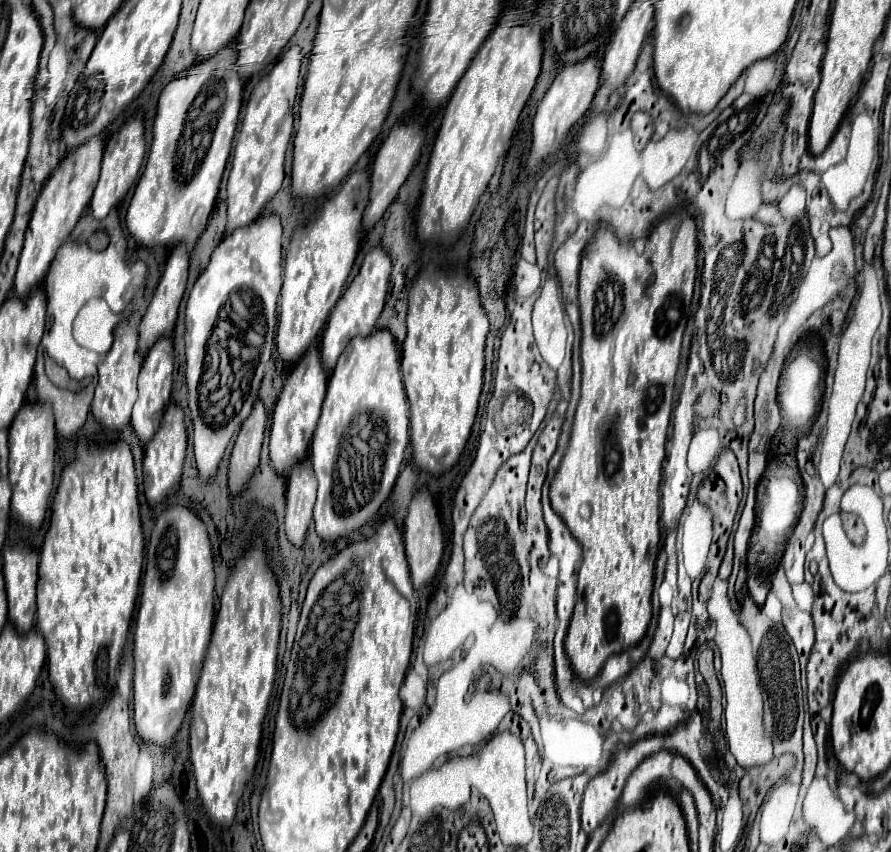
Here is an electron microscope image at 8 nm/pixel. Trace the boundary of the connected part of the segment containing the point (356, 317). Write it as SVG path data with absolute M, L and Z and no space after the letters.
M376 247L366 255L358 275L354 277L354 281L348 285L348 289L344 291L344 295L336 303L336 307L334 307L330 319L328 319L328 325L326 325L324 333L322 333L320 355L322 355L322 363L324 363L326 371L332 371L336 367L336 361L338 361L340 353L344 351L344 347L348 345L348 341L352 337L356 337L356 335L368 337L374 331L376 319L380 317L380 313L384 309L388 277L390 277L390 257L388 257L388 253L384 249Z

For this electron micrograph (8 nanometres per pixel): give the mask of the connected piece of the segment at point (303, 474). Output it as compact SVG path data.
M304 459L288 475L286 537L294 547L304 545L304 537L312 521L314 501L316 501L316 477L312 473L310 461Z

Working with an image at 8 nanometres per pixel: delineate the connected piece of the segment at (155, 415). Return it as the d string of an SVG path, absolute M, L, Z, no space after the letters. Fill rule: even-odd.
M160 339L146 355L140 377L138 377L138 399L132 411L132 427L136 435L140 437L142 445L146 445L156 431L160 429L164 411L170 405L170 393L172 393L172 369L174 369L174 359L172 359L172 339Z

